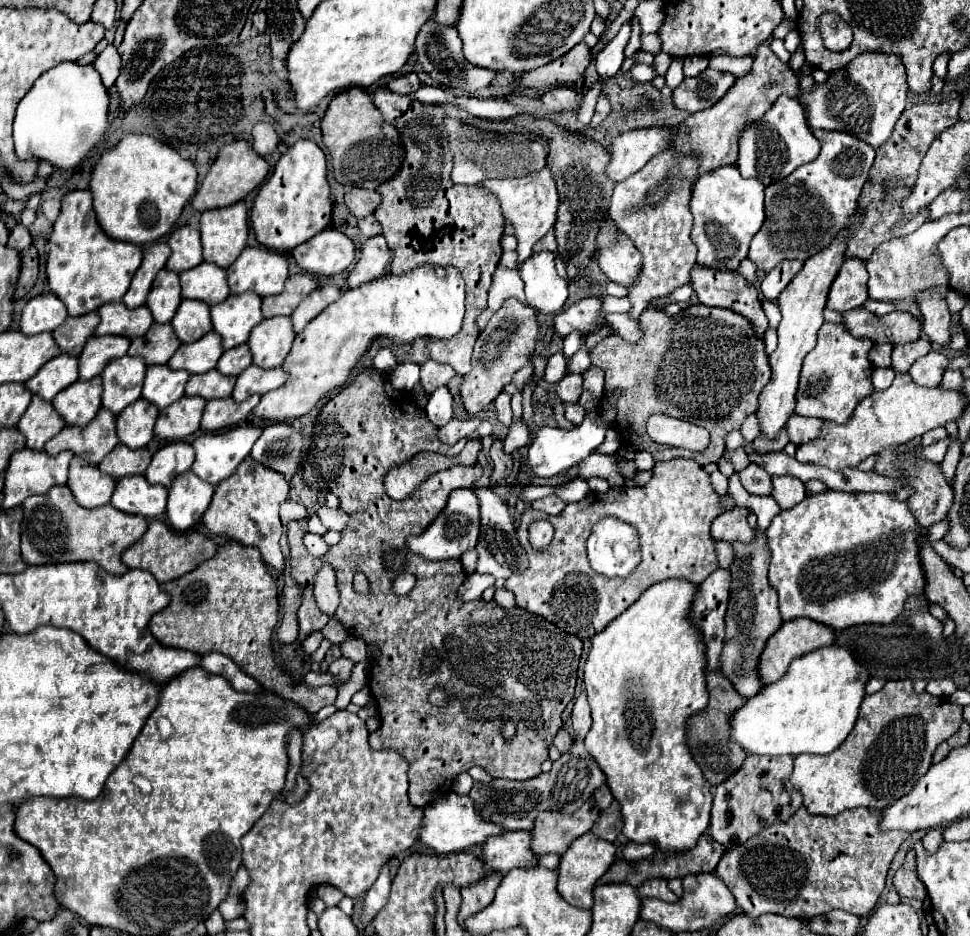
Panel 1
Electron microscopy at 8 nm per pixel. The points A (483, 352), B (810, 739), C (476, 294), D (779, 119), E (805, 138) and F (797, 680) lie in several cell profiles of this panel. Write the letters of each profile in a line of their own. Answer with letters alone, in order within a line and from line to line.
A
B F
C
D E

